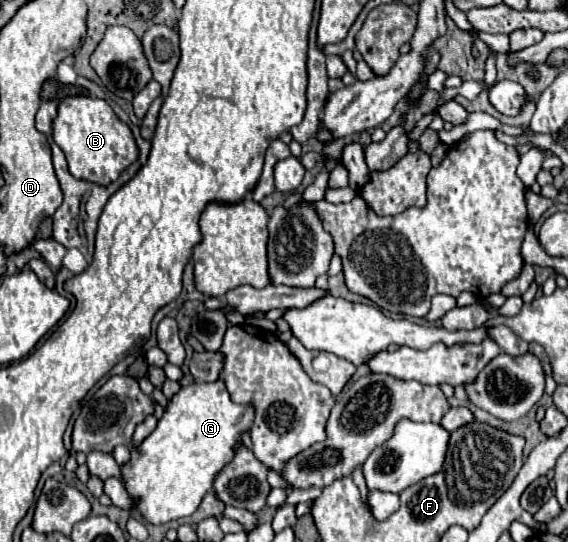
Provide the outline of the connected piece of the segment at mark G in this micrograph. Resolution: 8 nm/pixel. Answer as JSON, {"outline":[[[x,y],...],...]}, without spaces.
{"outline":[[[224,380],[216,382],[194,382],[182,388],[168,404],[162,420],[156,430],[142,442],[142,446],[130,446],[130,462],[122,466],[124,484],[128,492],[138,498],[136,510],[152,524],[166,524],[182,516],[190,516],[200,506],[202,498],[212,490],[212,482],[218,472],[230,464],[234,458],[234,450],[242,444],[242,434],[250,430],[254,422],[254,406],[252,404],[234,404],[224,386]]]}

